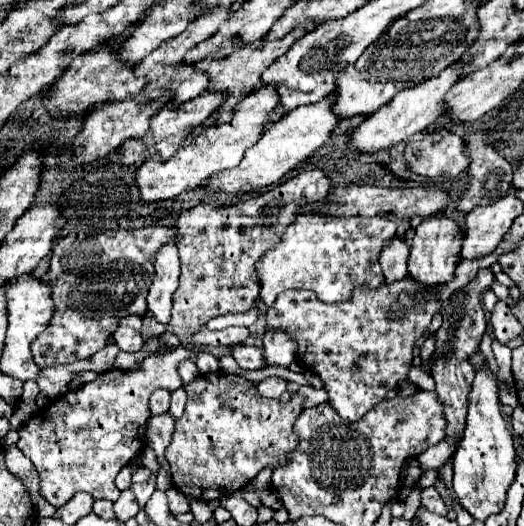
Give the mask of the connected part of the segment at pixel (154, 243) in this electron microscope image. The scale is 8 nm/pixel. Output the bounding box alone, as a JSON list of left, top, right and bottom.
[31,227,177,367]

